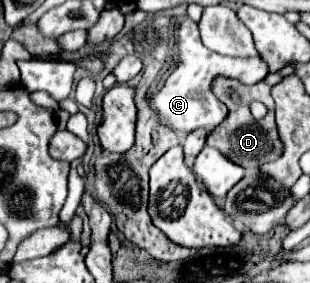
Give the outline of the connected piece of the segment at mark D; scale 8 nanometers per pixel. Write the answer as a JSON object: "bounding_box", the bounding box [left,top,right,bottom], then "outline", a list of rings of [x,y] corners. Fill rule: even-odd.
{"bounding_box":[207,78,283,168],"outline":[[[215,78],[213,80],[213,86],[211,86],[211,90],[213,90],[213,94],[217,96],[217,98],[221,98],[223,102],[225,102],[225,106],[229,108],[229,114],[227,114],[227,118],[215,128],[215,130],[211,130],[209,132],[209,138],[207,138],[207,146],[213,146],[213,148],[217,148],[217,150],[221,150],[221,154],[225,154],[225,158],[229,158],[231,162],[235,162],[235,164],[239,164],[239,166],[243,166],[243,168],[259,168],[263,162],[271,162],[271,160],[277,160],[279,156],[281,156],[281,152],[283,152],[283,144],[281,144],[281,140],[279,140],[279,136],[277,136],[277,124],[275,124],[275,102],[273,102],[273,98],[271,98],[271,94],[269,94],[269,84],[265,84],[265,82],[257,82],[257,84],[253,84],[253,86],[247,86],[247,84],[241,84],[241,82],[237,82],[237,80],[233,80],[233,78]],[[227,88],[233,88],[239,96],[241,96],[241,104],[235,104],[235,102],[231,102],[229,98],[227,98]],[[251,102],[263,102],[267,108],[269,108],[269,112],[267,112],[267,116],[263,118],[263,120],[255,120],[253,116],[251,116],[251,110],[249,110],[249,104]]]}

